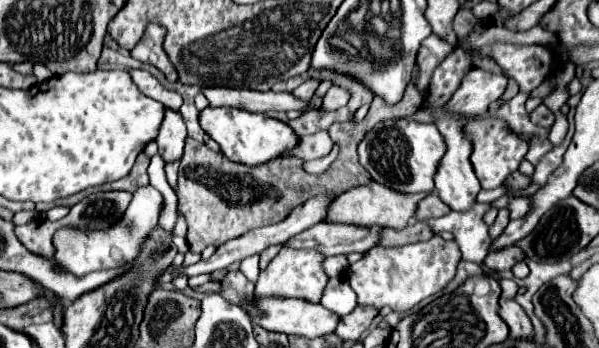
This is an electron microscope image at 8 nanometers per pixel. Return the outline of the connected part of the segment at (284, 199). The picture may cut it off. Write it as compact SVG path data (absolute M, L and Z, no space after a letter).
M415 80L407 86L407 92L403 100L397 106L383 104L383 100L373 100L369 106L367 116L359 124L333 124L329 128L331 138L339 146L339 156L335 162L323 172L323 174L309 174L303 168L301 158L279 158L271 160L271 164L263 164L259 168L247 168L243 164L235 164L227 160L221 152L209 150L205 144L187 138L185 140L185 152L179 164L179 210L187 218L189 230L187 230L187 244L189 250L195 254L201 254L207 246L221 246L231 238L241 236L243 232L249 232L251 228L277 224L279 220L285 220L289 212L303 204L309 198L315 198L319 194L333 196L341 194L349 188L369 184L371 176L367 170L359 164L357 158L357 146L367 136L367 132L381 120L393 118L393 116L407 116L419 110L419 100L423 100L417 92Z

